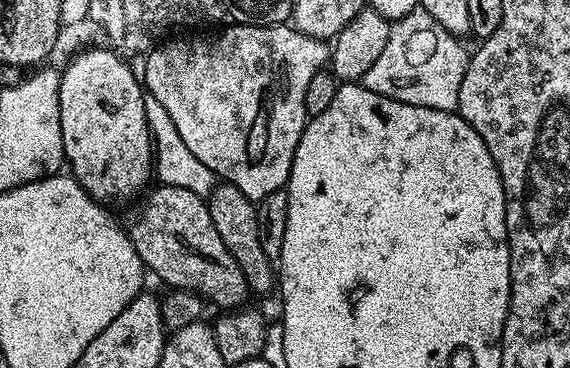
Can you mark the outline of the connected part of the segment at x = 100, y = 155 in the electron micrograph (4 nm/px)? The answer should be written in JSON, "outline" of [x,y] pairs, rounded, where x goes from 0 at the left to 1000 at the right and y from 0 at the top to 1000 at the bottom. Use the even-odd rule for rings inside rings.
{"outline":[[[191,128],[149,133],[104,207],[109,399],[126,478],[177,552],[246,527],[263,500],[272,408],[254,299],[256,245],[232,174]]]}

